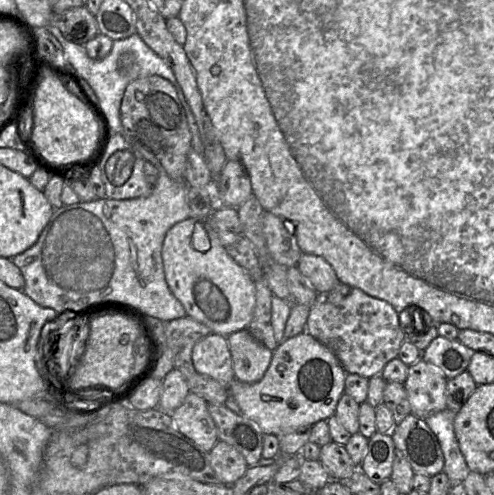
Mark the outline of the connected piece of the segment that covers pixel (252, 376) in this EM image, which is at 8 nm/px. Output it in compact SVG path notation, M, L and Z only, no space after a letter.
M247 329L227 336L235 379L244 383L260 381L268 369L273 351L258 342Z

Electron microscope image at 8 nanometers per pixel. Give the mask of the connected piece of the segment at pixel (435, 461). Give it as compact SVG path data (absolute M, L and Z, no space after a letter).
M410 414L390 431L396 455L404 457L415 474L433 477L443 472L445 458L437 436L425 419Z

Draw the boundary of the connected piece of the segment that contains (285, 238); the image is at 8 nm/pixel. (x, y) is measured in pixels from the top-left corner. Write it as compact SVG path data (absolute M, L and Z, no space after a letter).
M264 211L262 229L272 258L287 268L297 267L302 251L296 240L295 226L290 221Z

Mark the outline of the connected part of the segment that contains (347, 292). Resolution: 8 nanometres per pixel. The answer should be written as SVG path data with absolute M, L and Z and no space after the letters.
M341 282L332 290L317 294L306 331L335 354L347 374L368 379L398 357L401 344L407 339L400 327L399 313L388 302Z

